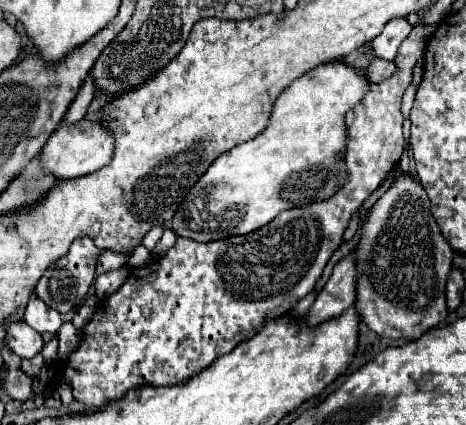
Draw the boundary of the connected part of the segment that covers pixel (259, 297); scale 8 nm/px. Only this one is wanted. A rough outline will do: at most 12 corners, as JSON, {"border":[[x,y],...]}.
{"border":[[436,27],[346,113],[334,197],[176,239],[98,305],[60,377],[100,409],[184,383],[314,289],[400,163]]}

